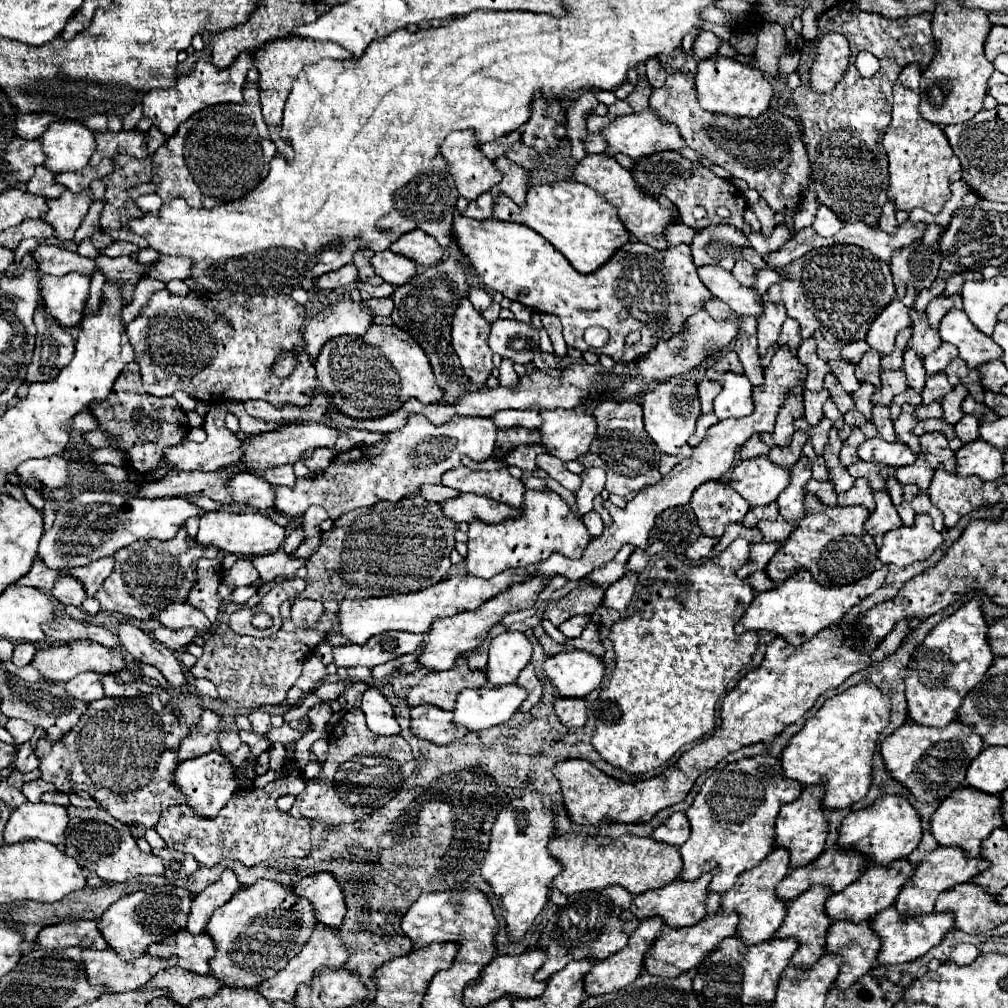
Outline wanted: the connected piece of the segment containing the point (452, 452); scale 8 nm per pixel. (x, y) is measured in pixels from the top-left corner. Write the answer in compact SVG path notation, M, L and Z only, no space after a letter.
M411 414L407 424L383 440L369 446L369 454L361 448L353 448L341 454L323 472L311 472L307 478L297 478L293 488L273 486L275 510L283 516L303 516L309 506L323 506L329 518L335 522L341 514L353 508L369 506L379 500L401 500L405 496L419 494L423 484L439 484L441 474L463 466L461 456L469 456L473 462L485 462L493 454L497 426L491 418L467 418L453 416L445 426L433 426L427 418Z

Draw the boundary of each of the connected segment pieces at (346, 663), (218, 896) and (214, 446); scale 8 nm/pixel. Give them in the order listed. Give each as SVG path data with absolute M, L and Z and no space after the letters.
M383 632L373 636L373 640L367 640L367 644L363 644L361 648L357 648L357 644L333 648L333 662L337 664L337 668L349 668L349 666L373 668L393 658L417 652L423 640L425 640L423 634Z
M227 868L217 882L209 884L201 894L197 894L193 898L187 930L193 932L193 934L203 932L209 918L211 918L211 914L215 912L215 908L223 906L239 888L241 888L241 884L239 884L235 872Z
M213 404L209 408L209 414L207 414L205 424L203 424L203 430L207 432L207 440L203 444L197 444L197 442L191 442L191 440L183 440L177 446L165 448L165 452L163 452L165 464L171 466L173 470L185 470L185 472L191 472L191 470L213 472L213 470L219 470L225 464L237 462L241 458L241 440L231 430L225 428L225 412L227 410L225 410L223 404Z

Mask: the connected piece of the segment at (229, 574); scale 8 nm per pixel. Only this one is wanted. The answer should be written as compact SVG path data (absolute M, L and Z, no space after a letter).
M241 558L233 564L231 570L225 572L223 576L223 584L225 586L231 586L231 588L237 588L237 586L251 586L255 580L259 578L257 570L253 568L251 560L249 558Z

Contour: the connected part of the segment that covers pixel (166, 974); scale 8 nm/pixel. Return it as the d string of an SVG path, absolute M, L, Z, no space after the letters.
M169 966L161 972L157 972L151 978L149 986L167 988L169 996L181 1006L189 1006L191 1000L195 1000L195 998L213 996L221 988L221 984L215 976L209 976L209 974L197 976L197 974L185 972L179 966Z

